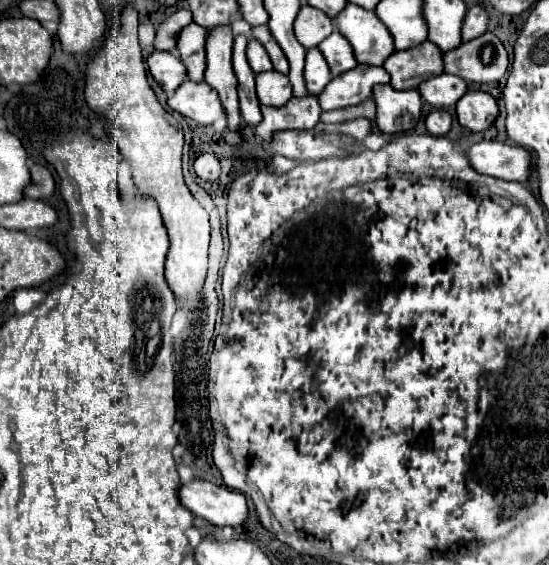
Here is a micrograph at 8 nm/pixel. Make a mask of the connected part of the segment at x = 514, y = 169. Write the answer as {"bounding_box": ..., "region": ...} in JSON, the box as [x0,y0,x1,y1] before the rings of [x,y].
{"bounding_box":[468,142,532,182],"region":[[[504,142],[474,144],[468,150],[468,160],[476,172],[500,180],[528,182],[532,174],[530,152],[526,148],[510,146]]]}

